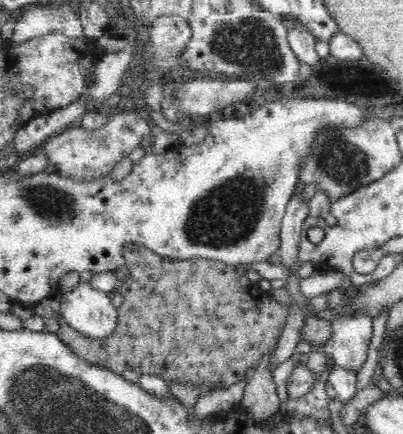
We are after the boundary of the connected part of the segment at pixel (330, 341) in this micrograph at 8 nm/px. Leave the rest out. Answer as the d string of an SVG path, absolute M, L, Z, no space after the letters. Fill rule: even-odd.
M365 315L338 317L329 322L329 328L330 333L323 346L299 341L293 354L297 358L304 358L314 347L322 347L335 360L335 367L358 375L368 361L368 349L374 337L372 319Z

